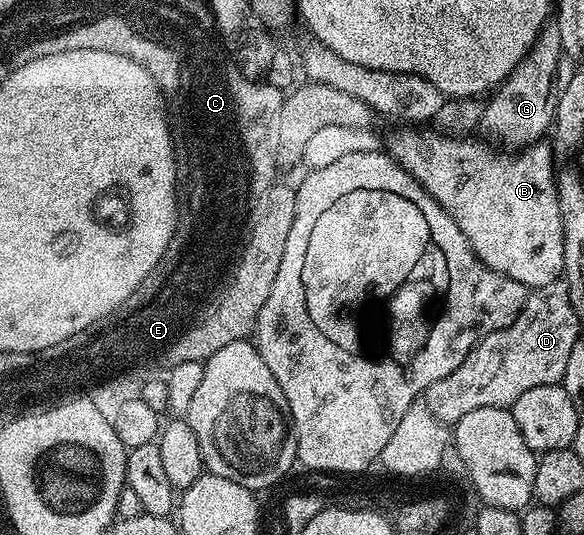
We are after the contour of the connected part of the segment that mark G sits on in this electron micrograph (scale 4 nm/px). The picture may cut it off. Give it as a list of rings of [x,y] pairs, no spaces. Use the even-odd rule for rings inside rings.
[[[548,21],[539,30],[539,36],[528,49],[527,56],[515,66],[513,73],[509,73],[505,82],[500,83],[486,100],[482,130],[485,129],[489,134],[496,135],[501,142],[513,146],[510,147],[513,149],[522,149],[532,143],[540,142],[550,132],[551,124],[555,122],[557,98],[555,78],[559,75],[559,59],[563,58],[559,24]]]

